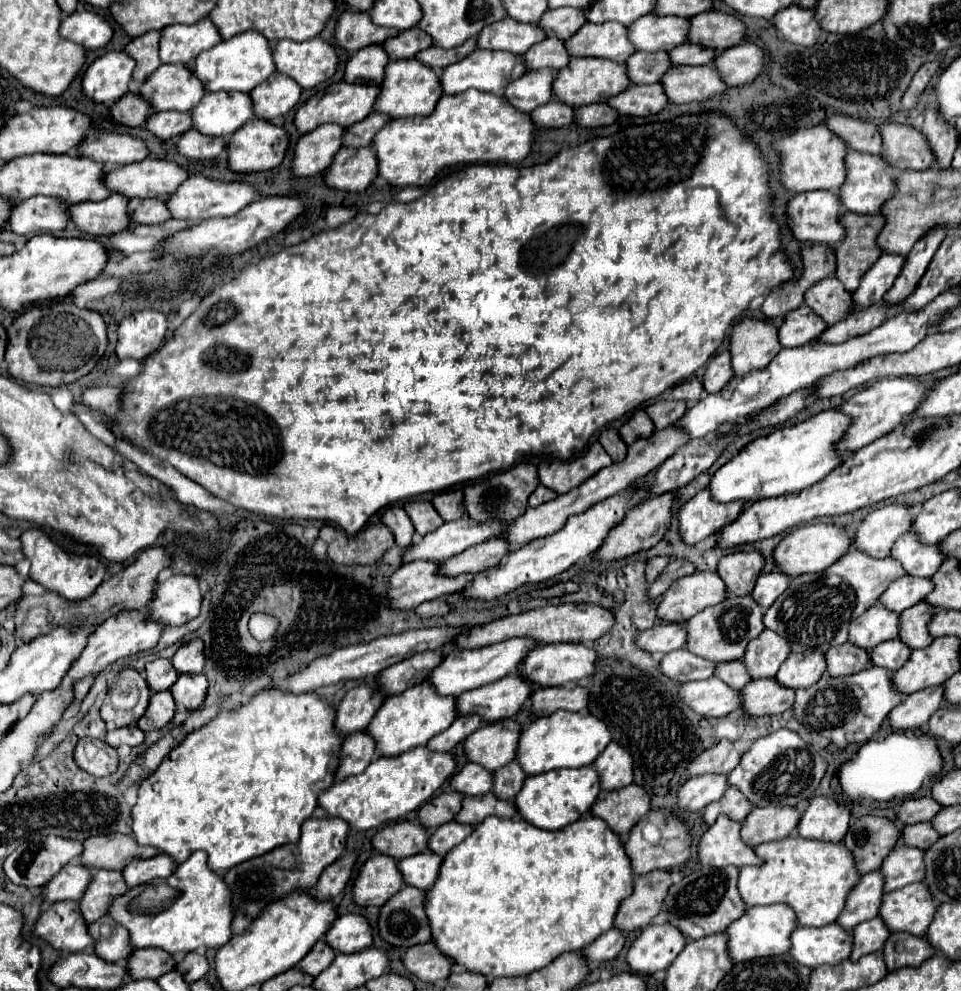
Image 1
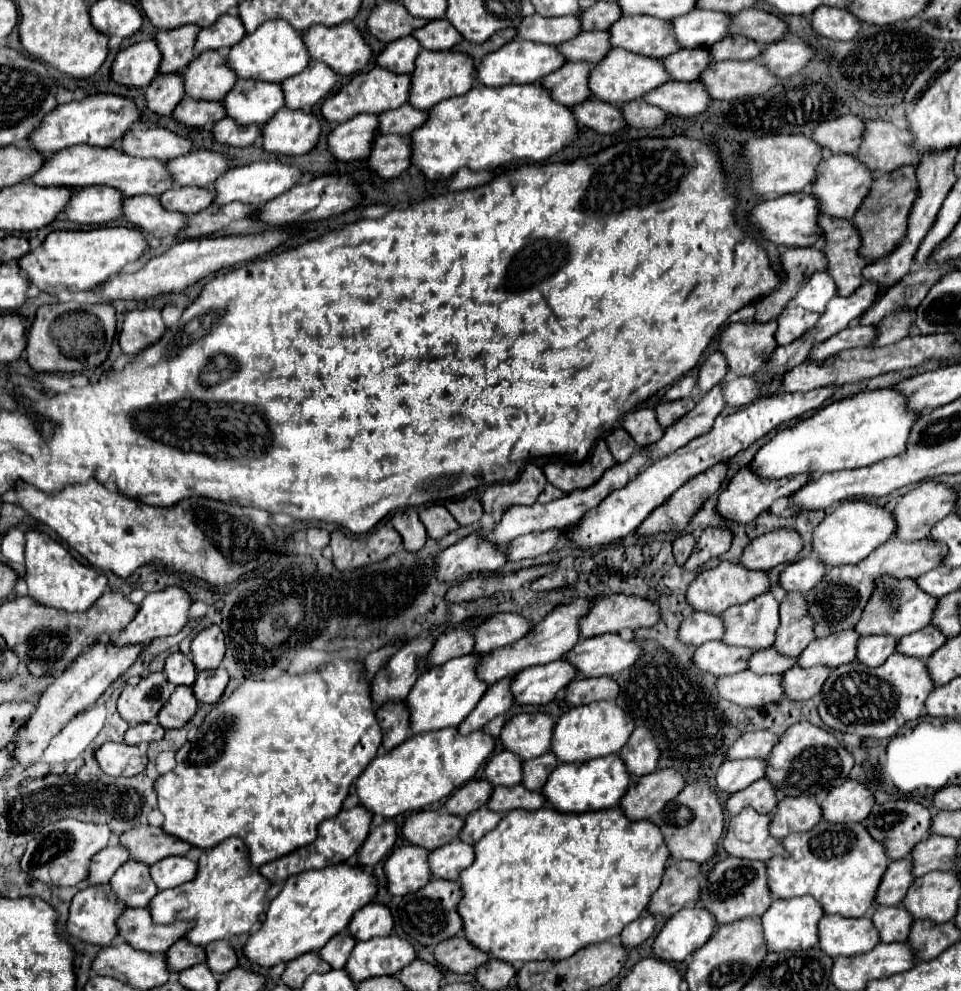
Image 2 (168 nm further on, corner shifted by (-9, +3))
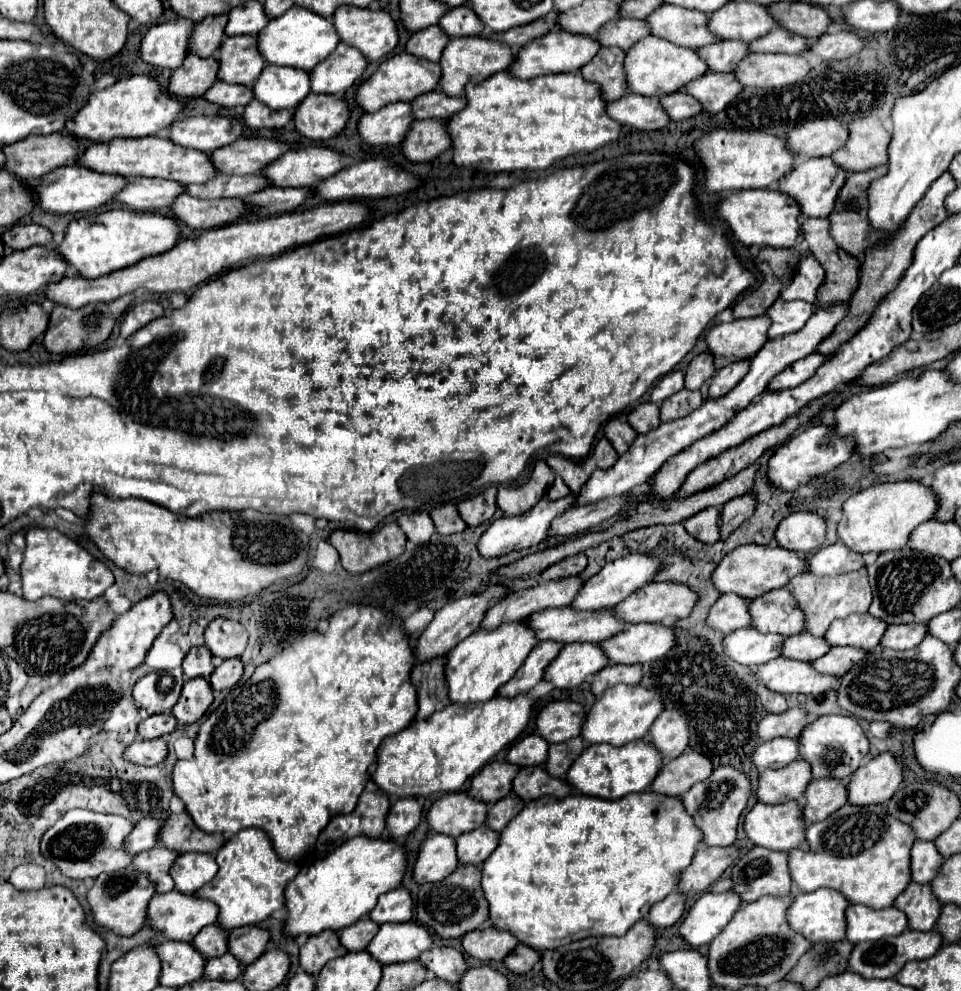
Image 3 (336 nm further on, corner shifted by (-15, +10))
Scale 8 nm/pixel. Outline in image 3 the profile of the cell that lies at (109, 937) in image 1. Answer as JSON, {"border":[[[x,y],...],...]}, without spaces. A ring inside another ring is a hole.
{"border":[[[176,890],[154,896],[146,924],[168,940],[190,942],[204,926],[216,922],[216,904]]]}

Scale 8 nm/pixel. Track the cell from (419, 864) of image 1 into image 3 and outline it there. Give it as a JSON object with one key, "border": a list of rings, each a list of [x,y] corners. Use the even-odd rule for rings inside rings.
{"border":[[[484,824],[456,838],[456,852],[460,864],[480,866],[494,852],[496,846],[498,846],[498,834]]]}

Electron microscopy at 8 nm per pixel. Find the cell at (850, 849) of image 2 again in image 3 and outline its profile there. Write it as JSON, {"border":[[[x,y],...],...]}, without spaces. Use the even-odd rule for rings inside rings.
{"border":[[[842,806],[832,816],[828,816],[828,832],[826,820],[806,826],[806,840],[810,850],[792,850],[788,854],[788,868],[792,882],[802,892],[818,890],[820,886],[842,892],[850,904],[864,904],[870,908],[888,908],[896,900],[896,896],[910,884],[910,848],[914,844],[914,832],[910,826],[902,824],[894,816],[886,814],[886,806]]]}

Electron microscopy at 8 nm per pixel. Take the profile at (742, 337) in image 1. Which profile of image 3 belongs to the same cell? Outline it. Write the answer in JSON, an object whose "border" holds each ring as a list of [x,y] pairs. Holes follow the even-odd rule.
{"border":[[[760,316],[720,322],[712,326],[706,342],[714,354],[716,368],[720,370],[736,360],[750,360],[768,340],[770,324],[772,320],[768,320],[768,316]]]}

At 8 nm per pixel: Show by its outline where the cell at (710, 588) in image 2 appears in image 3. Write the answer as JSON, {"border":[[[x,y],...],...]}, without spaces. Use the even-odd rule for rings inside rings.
{"border":[[[748,544],[748,546],[738,546],[732,552],[728,552],[728,556],[724,556],[724,560],[716,566],[716,572],[712,574],[712,582],[716,584],[716,590],[720,594],[732,592],[742,596],[744,600],[754,600],[774,588],[786,586],[792,576],[804,570],[806,570],[806,560],[800,558],[798,552],[790,552],[780,546]]]}

